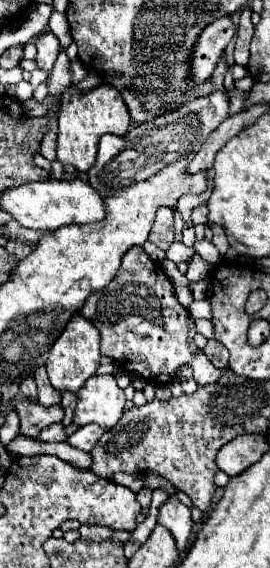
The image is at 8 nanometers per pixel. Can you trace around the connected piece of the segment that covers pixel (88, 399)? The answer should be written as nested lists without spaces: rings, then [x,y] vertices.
[[[92,376],[78,390],[78,406],[72,422],[78,426],[98,424],[114,428],[124,414],[124,390],[118,388],[114,376]]]

